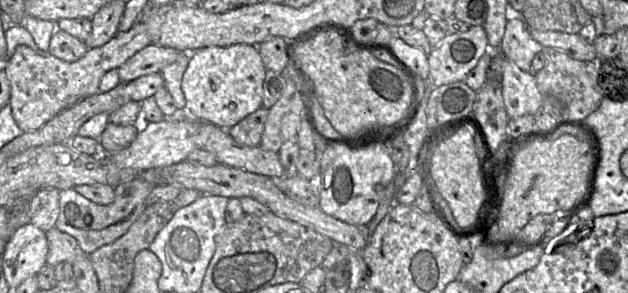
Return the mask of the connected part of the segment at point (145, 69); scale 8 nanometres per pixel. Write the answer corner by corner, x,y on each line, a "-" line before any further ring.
149,44
117,68
120,80
127,83
143,75
161,73
163,68
174,63
179,55
180,51
175,48

